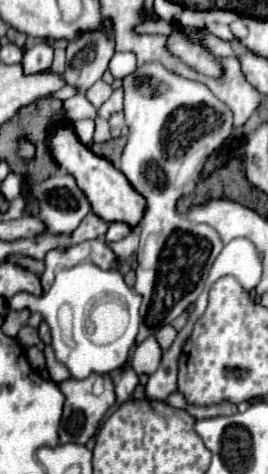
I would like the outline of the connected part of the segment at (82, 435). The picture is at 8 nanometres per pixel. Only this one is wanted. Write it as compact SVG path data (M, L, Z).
M105 374L103 376L103 392L93 394L93 382L97 376L89 376L85 380L65 380L59 384L61 392L65 394L65 408L63 408L63 418L61 418L61 428L59 428L59 444L87 444L89 438L95 434L101 418L105 412L115 404L115 392L113 392L113 380Z

